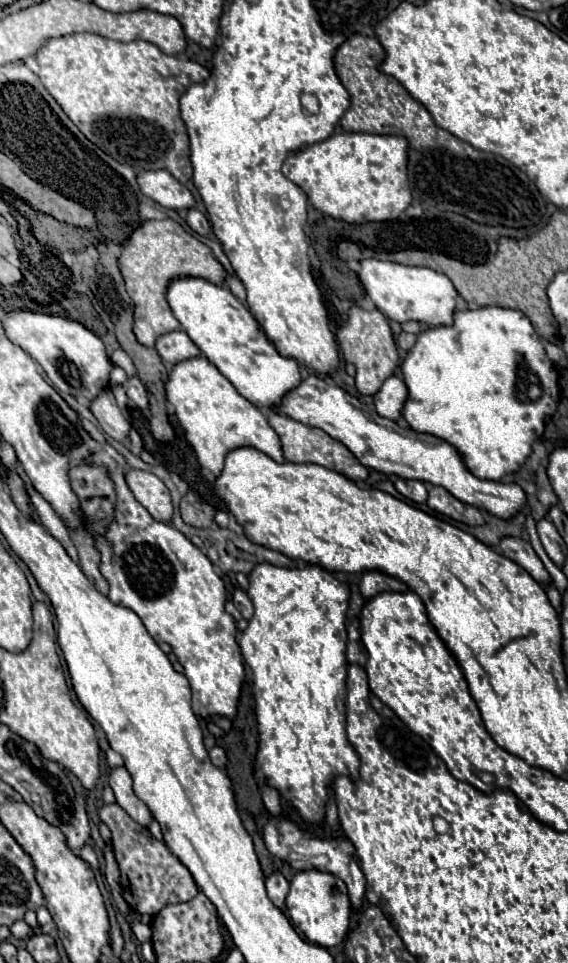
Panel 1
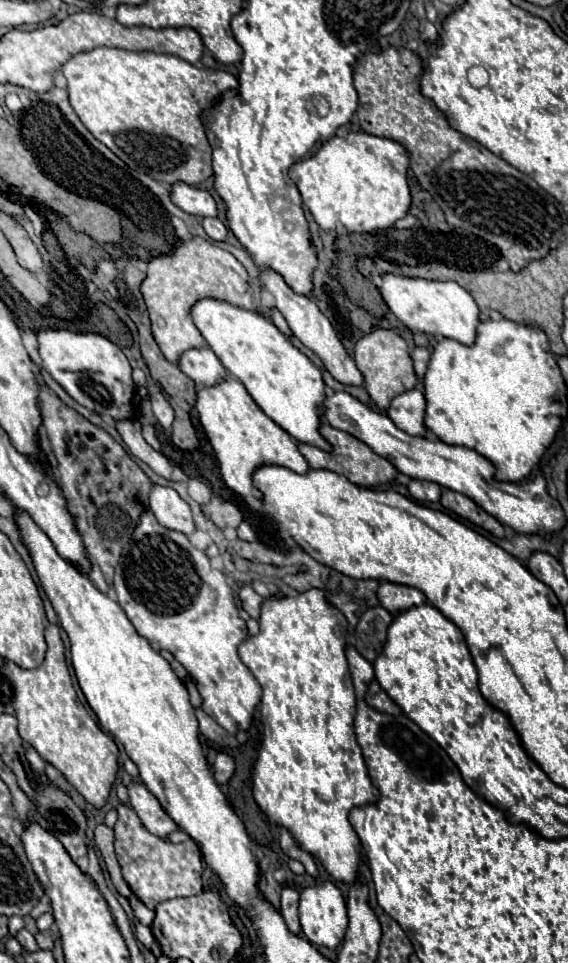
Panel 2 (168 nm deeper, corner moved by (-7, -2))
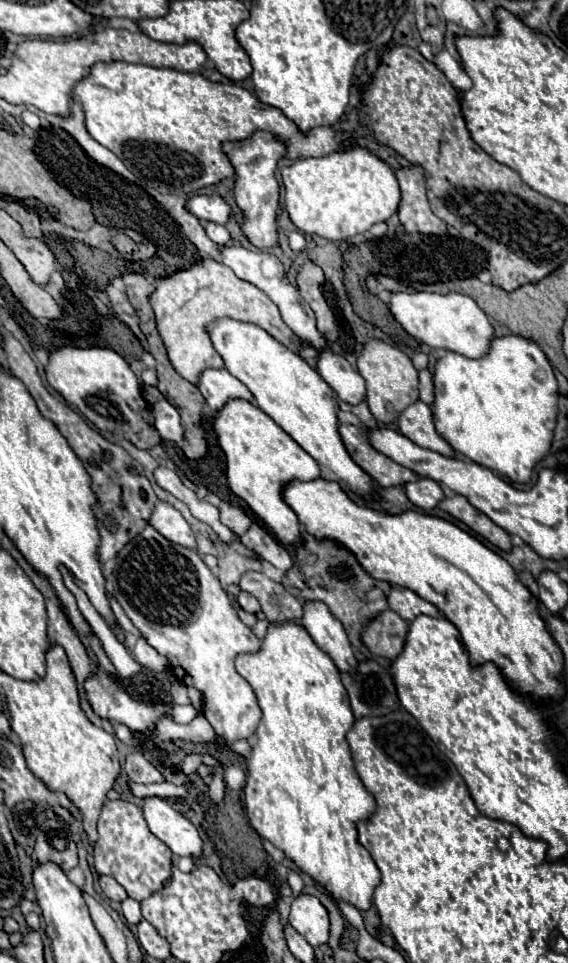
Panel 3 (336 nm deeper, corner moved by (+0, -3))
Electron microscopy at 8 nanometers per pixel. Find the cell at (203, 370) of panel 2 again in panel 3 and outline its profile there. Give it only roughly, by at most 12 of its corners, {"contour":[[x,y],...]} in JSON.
{"contour":[[225,368],[205,370],[199,390],[213,410],[233,398],[255,402],[249,388]]}

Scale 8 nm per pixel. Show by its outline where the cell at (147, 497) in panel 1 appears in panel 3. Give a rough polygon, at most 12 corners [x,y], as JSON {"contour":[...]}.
{"contour":[[157,502],[149,524],[169,542],[195,548],[189,524]]}

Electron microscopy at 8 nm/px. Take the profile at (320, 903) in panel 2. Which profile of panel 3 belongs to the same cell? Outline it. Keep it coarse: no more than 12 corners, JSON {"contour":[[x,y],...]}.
{"contour":[[301,894],[289,924],[313,946],[329,940],[327,908]]}

